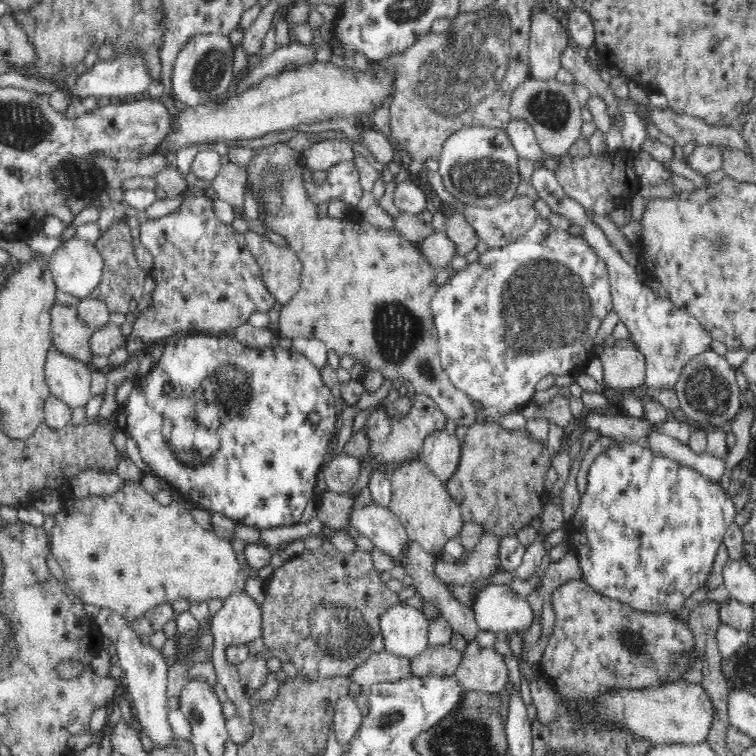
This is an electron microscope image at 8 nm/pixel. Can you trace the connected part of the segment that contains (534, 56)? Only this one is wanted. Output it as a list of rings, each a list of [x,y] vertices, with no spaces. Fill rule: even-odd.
[[[535,6],[530,11],[530,36],[527,46],[528,71],[531,78],[536,80],[554,79],[556,72],[561,67],[561,52],[570,44],[570,38],[566,33],[564,22],[557,21],[552,17],[550,11]]]

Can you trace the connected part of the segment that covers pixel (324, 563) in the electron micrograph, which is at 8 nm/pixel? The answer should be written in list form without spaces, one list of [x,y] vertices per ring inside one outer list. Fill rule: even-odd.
[[[327,535],[310,545],[306,552],[284,561],[264,582],[264,602],[261,609],[262,637],[266,649],[286,650],[297,670],[306,673],[306,676],[313,676],[314,680],[334,675],[348,677],[373,652],[384,650],[379,626],[381,614],[401,602],[382,583],[380,573],[373,565],[371,553],[356,549],[353,553],[344,554],[334,547]]]

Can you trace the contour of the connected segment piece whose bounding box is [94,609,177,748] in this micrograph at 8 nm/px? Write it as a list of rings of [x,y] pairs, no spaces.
[[[100,609],[94,620],[101,634],[108,636],[116,647],[119,665],[126,674],[126,688],[132,698],[131,704],[136,708],[136,725],[158,748],[168,746],[177,735],[172,731],[168,721],[167,699],[170,696],[167,694],[167,674],[169,670],[162,651],[137,635],[129,621],[124,620],[112,609]]]

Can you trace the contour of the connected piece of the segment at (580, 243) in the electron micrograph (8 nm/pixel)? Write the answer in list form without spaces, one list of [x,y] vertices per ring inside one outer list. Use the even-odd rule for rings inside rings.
[[[540,216],[528,228],[528,232],[523,233],[514,242],[498,248],[490,247],[479,256],[477,261],[468,263],[460,271],[454,271],[454,274],[443,285],[438,286],[430,302],[430,310],[438,336],[439,358],[443,372],[456,389],[464,391],[470,401],[482,403],[482,407],[478,411],[478,418],[491,423],[497,423],[502,416],[510,415],[512,410],[520,411],[521,408],[530,404],[533,401],[536,385],[549,374],[563,376],[583,371],[593,356],[595,338],[598,335],[602,320],[614,311],[609,272],[602,257],[594,252],[592,245],[582,235],[570,235],[568,231],[561,229],[551,230],[546,219]]]

